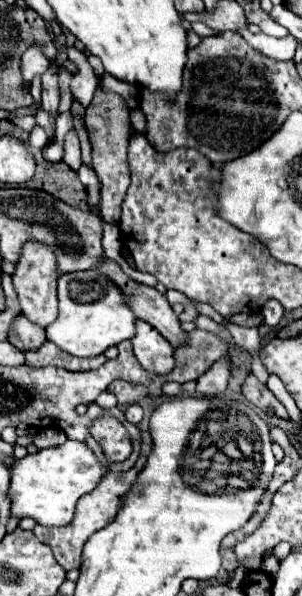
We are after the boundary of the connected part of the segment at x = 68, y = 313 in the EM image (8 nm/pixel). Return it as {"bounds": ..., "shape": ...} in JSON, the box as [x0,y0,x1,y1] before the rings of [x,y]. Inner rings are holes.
{"bounds":[46,271,136,357],"shape":[[[74,271],[60,277],[58,309],[58,319],[46,327],[46,339],[74,357],[100,355],[110,345],[118,345],[124,339],[132,339],[136,333],[136,317],[130,311],[126,297],[108,277],[94,271]]]}

